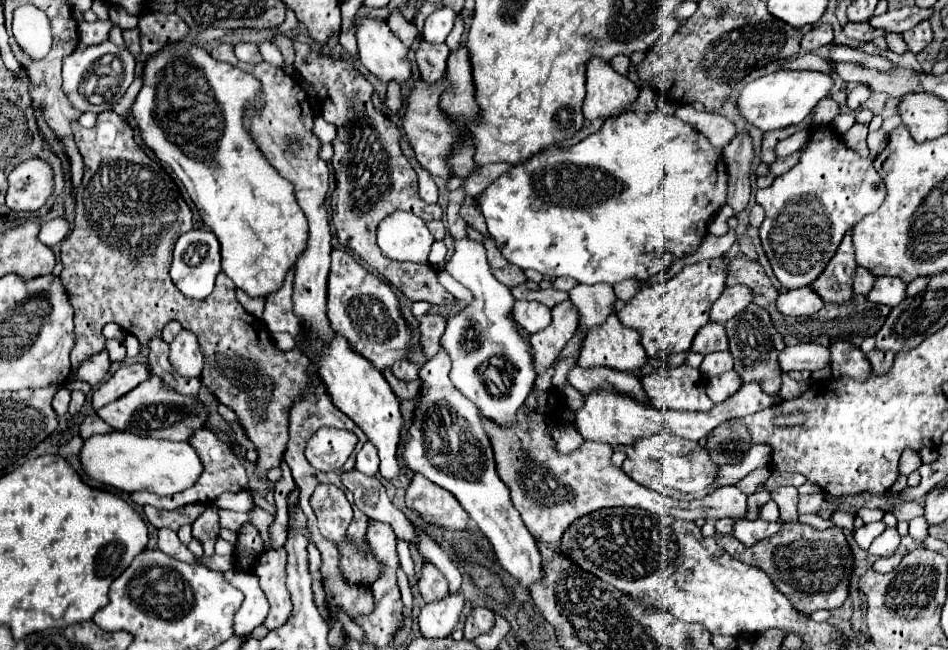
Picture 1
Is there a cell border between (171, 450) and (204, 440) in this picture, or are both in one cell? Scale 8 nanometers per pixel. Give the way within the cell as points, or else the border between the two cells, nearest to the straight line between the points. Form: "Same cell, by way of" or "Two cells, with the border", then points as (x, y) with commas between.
Two cells, with the border (169, 496), (176, 495), (181, 491), (185, 491), (185, 489), (193, 487), (203, 472), (201, 460), (195, 448), (191, 447), (191, 444), (188, 442)

